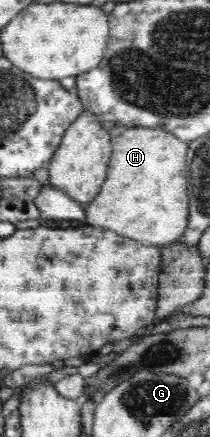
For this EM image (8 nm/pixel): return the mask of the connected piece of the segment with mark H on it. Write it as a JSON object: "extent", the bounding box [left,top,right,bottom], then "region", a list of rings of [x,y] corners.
{"extent":[84,128,189,247],"region":[[[127,128],[120,135],[112,137],[112,156],[108,176],[96,195],[93,203],[84,207],[85,222],[93,228],[105,227],[118,235],[157,247],[175,243],[188,228],[189,209],[187,209],[188,178],[185,177],[187,143],[173,137],[161,128]]]}

